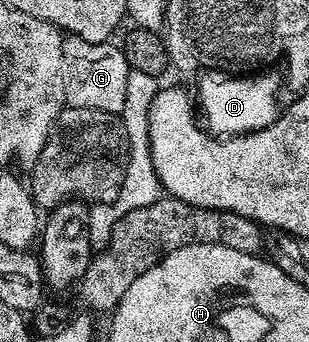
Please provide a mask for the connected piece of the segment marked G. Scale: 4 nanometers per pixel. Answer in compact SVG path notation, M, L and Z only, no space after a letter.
M66 37L63 41L63 88L65 100L75 108L95 108L99 112L107 112L120 116L123 112L124 100L127 93L127 76L129 61L125 58L124 49L120 45L113 46L112 41L92 42L82 38Z

